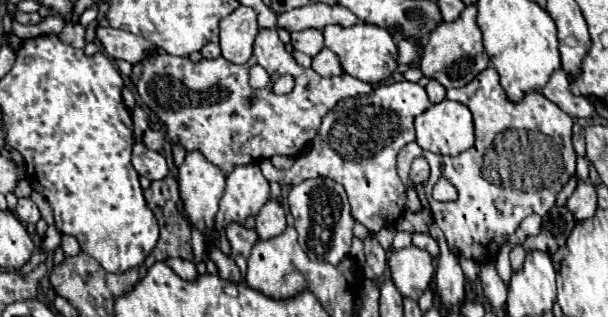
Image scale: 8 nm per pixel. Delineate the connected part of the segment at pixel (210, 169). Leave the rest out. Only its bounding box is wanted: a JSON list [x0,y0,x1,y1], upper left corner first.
[178,150,226,244]

